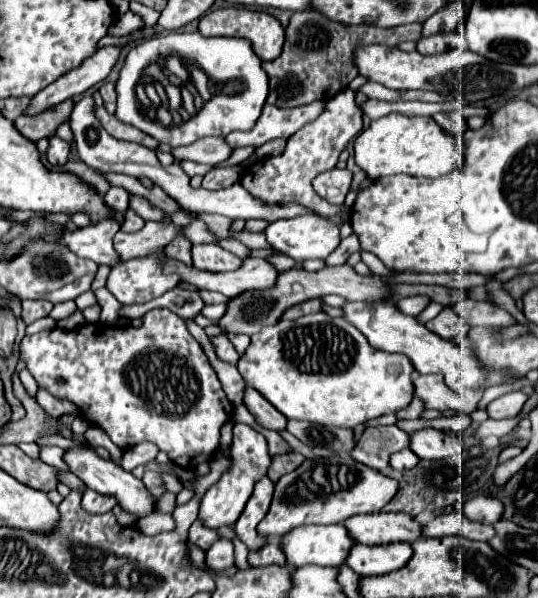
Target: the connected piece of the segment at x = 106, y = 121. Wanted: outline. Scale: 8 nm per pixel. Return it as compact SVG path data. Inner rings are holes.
M96 107L96 117L100 119L102 127L104 127L112 137L116 137L116 139L140 143L140 145L144 145L144 147L148 147L148 149L152 149L152 151L156 151L158 145L160 145L154 137L148 137L148 135L142 133L140 129L136 129L136 127L132 127L132 125L124 125L124 123L118 121L114 115L106 113L104 107Z

